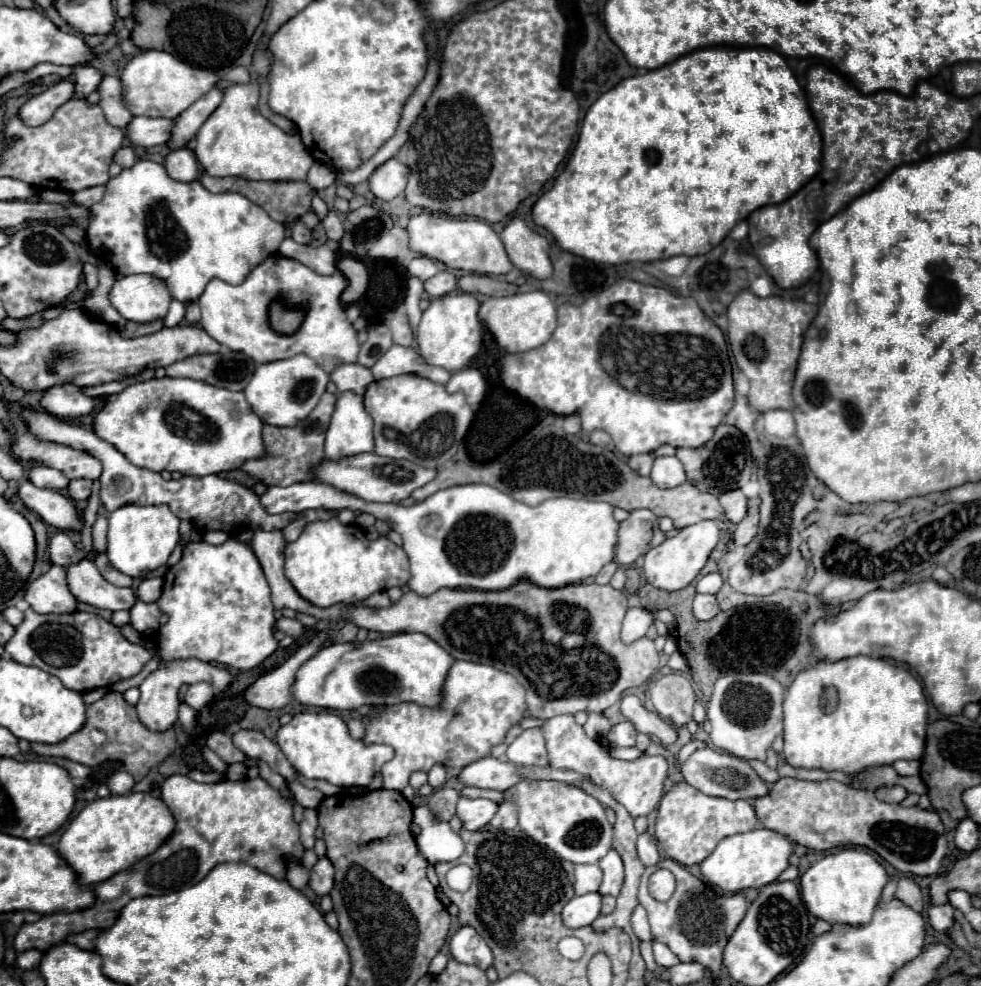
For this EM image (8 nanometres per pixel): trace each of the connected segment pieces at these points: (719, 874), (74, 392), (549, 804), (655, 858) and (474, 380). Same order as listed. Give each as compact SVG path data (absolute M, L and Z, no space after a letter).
M755 829L739 835L725 837L717 849L701 863L701 873L705 875L707 883L723 893L737 893L747 887L763 887L767 883L773 883L787 867L789 857L793 853L795 843L777 831L769 829Z
M61 385L61 387L51 387L45 391L45 397L41 399L43 409L57 417L81 417L87 415L95 409L97 399L91 399L81 393L79 387L75 385Z
M521 781L519 785L511 789L511 797L515 799L517 809L519 809L519 827L531 839L549 847L559 857L571 863L597 863L611 849L613 827L605 817L605 809L595 797L587 795L585 791L571 787L567 783L559 783L559 781Z
M649 833L639 835L639 839L637 839L637 853L639 853L639 859L643 861L643 865L657 865L661 861L659 851L657 851L657 841Z
M467 367L467 369L455 371L445 387L447 387L449 393L463 391L469 405L479 405L481 399L485 397L485 387L487 387L487 385L485 385L485 379L483 379L483 375L479 373L479 369Z

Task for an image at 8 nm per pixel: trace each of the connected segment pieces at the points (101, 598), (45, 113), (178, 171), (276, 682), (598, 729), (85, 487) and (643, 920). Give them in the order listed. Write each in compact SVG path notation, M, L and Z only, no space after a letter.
M83 559L77 565L69 565L67 581L71 593L79 601L99 609L119 611L119 609L131 609L137 603L133 589L115 587L109 581L105 581L91 559Z
M63 79L59 83L55 83L53 87L45 89L43 93L27 99L21 107L19 107L19 117L25 125L29 127L39 127L43 123L47 123L53 113L57 111L57 107L61 107L63 103L69 101L69 97L73 95L73 83Z
M187 147L171 151L165 157L165 169L175 181L195 181L199 175L199 163L195 159L195 153Z
M317 631L317 635L303 645L295 655L291 655L277 669L261 675L253 685L249 685L243 695L249 705L261 709L281 709L291 701L291 685L295 681L295 671L301 663L305 663L311 655L319 651L323 641L329 637L329 631Z
M589 713L589 719L587 719L587 723L583 725L583 729L585 729L585 733L587 733L591 739L601 741L601 739L605 739L605 735L609 733L611 721L609 721L605 715Z
M75 479L75 481L69 481L69 497L75 499L75 501L81 501L81 499L87 499L91 495L91 481L89 479Z
M639 905L631 915L631 929L641 941L653 941L651 931L649 931L649 923L647 923L647 913L643 909L639 909Z

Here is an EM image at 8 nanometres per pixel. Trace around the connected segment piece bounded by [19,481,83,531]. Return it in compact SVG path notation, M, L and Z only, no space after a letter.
M23 481L19 487L19 497L23 503L41 515L41 519L57 529L83 529L83 517L75 509L73 501L59 491L39 489L31 481Z

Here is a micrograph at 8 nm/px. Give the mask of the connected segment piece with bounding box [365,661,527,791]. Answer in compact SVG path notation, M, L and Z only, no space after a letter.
M455 661L449 669L445 687L443 687L443 703L437 709L421 707L417 703L401 703L381 707L379 717L365 717L367 723L367 743L385 743L395 749L395 757L387 761L381 769L383 775L383 789L403 791L409 783L413 771L429 771L435 763L445 767L465 767L475 759L487 757L491 747L499 745L509 731L509 727L517 725L523 719L527 705L525 705L525 689L517 679L505 671L499 671L489 665L471 663L471 661Z

